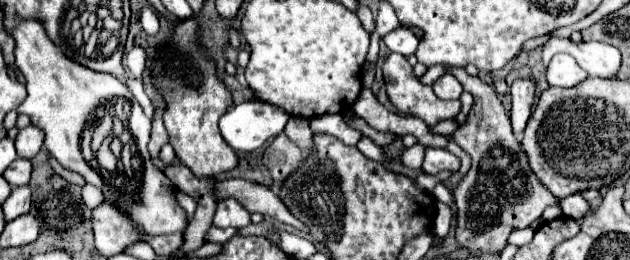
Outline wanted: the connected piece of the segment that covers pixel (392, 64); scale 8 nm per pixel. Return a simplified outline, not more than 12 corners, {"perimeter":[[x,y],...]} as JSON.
{"perimeter":[[402,54],[382,64],[398,112],[428,126],[452,120],[460,100],[438,100]]}

